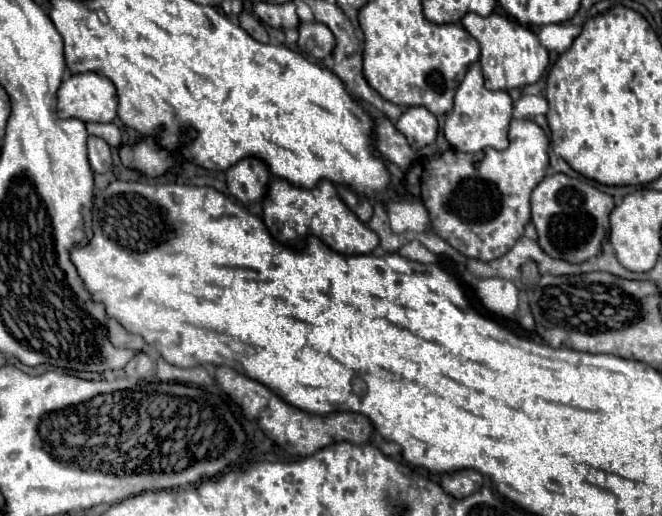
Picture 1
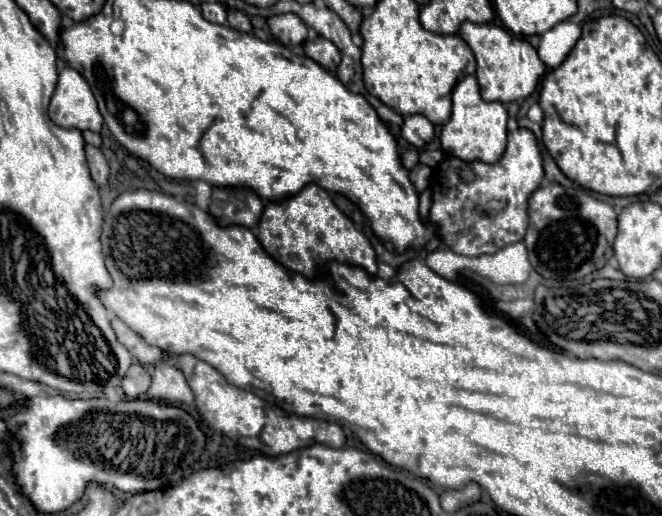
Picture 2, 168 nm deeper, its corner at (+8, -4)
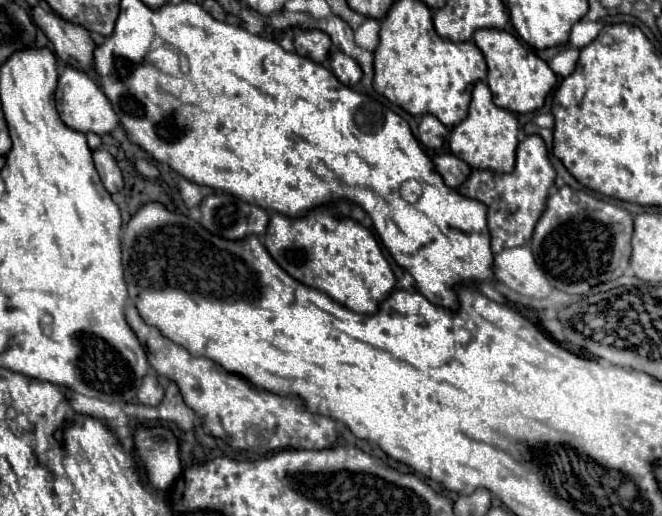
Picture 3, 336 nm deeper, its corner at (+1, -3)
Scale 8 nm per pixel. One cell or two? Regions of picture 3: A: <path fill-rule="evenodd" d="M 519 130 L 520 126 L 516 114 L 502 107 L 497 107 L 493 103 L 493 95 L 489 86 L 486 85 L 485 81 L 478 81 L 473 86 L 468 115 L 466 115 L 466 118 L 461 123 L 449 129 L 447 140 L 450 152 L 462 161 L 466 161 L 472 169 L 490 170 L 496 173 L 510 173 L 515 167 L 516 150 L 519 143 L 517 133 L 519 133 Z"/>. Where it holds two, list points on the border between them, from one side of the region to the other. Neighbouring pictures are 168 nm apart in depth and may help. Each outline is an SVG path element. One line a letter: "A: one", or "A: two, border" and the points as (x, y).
A: one

